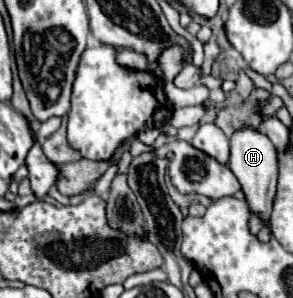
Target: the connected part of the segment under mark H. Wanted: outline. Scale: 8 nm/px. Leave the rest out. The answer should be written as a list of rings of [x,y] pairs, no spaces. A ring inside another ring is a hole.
[[[253,128],[237,130],[231,138],[229,168],[241,184],[251,216],[257,216],[263,222],[263,226],[269,226],[269,214],[271,214],[275,186],[277,186],[277,156],[275,156],[275,146],[271,144],[271,140],[267,136],[261,136]]]

